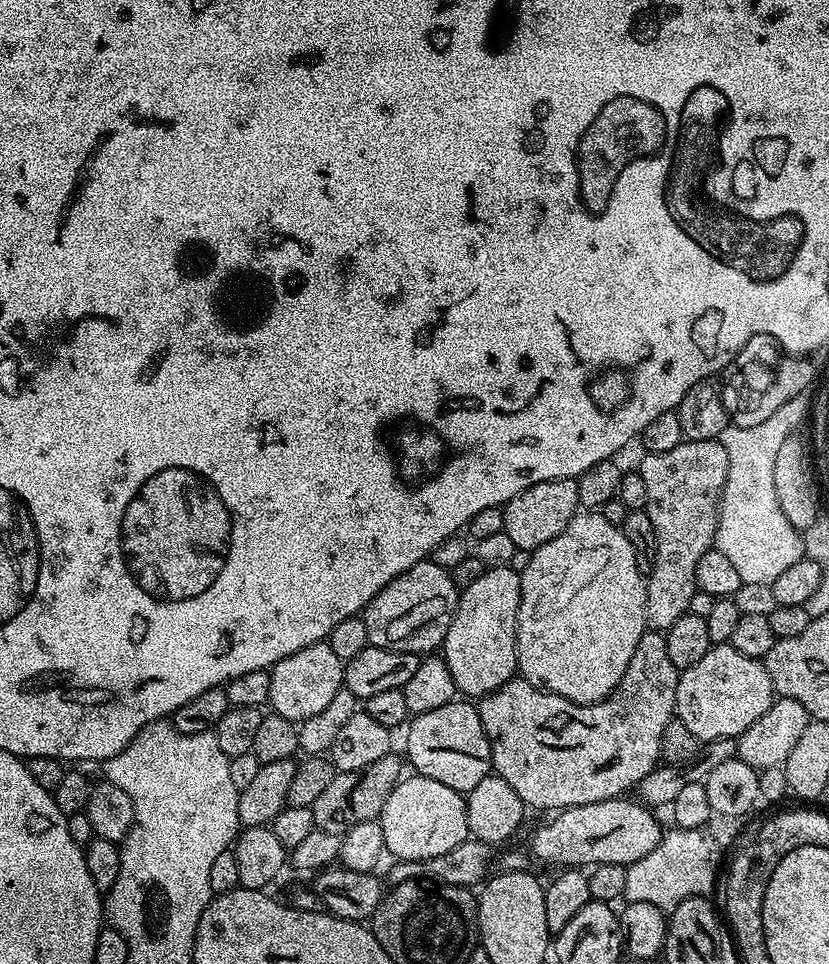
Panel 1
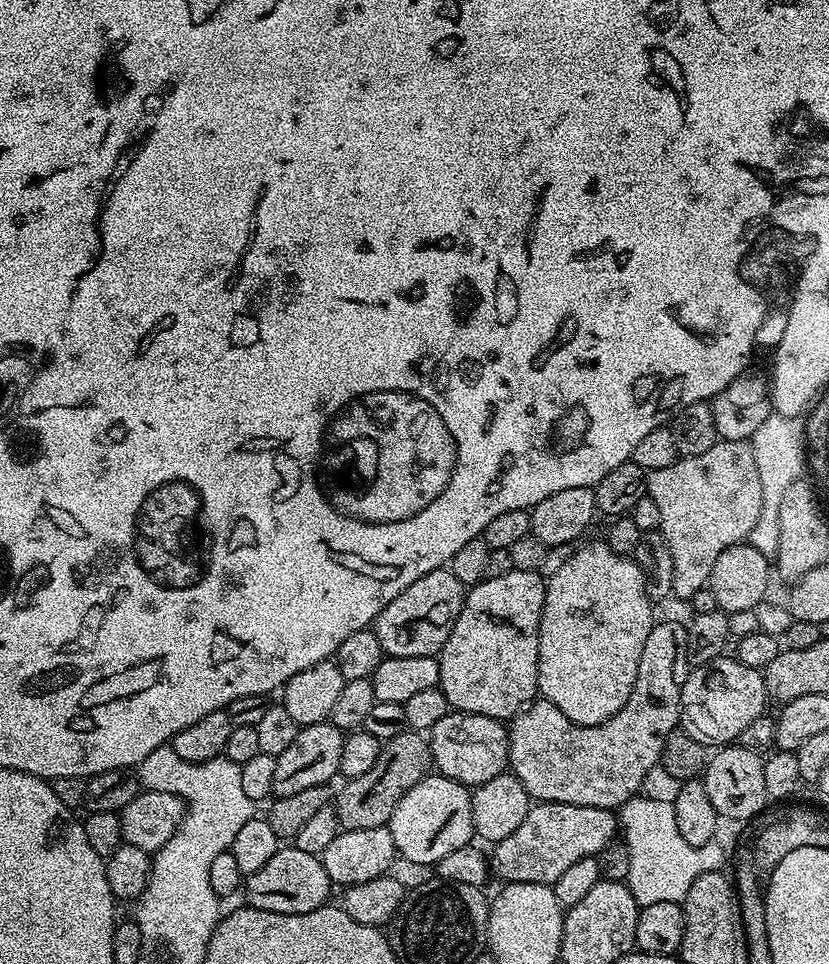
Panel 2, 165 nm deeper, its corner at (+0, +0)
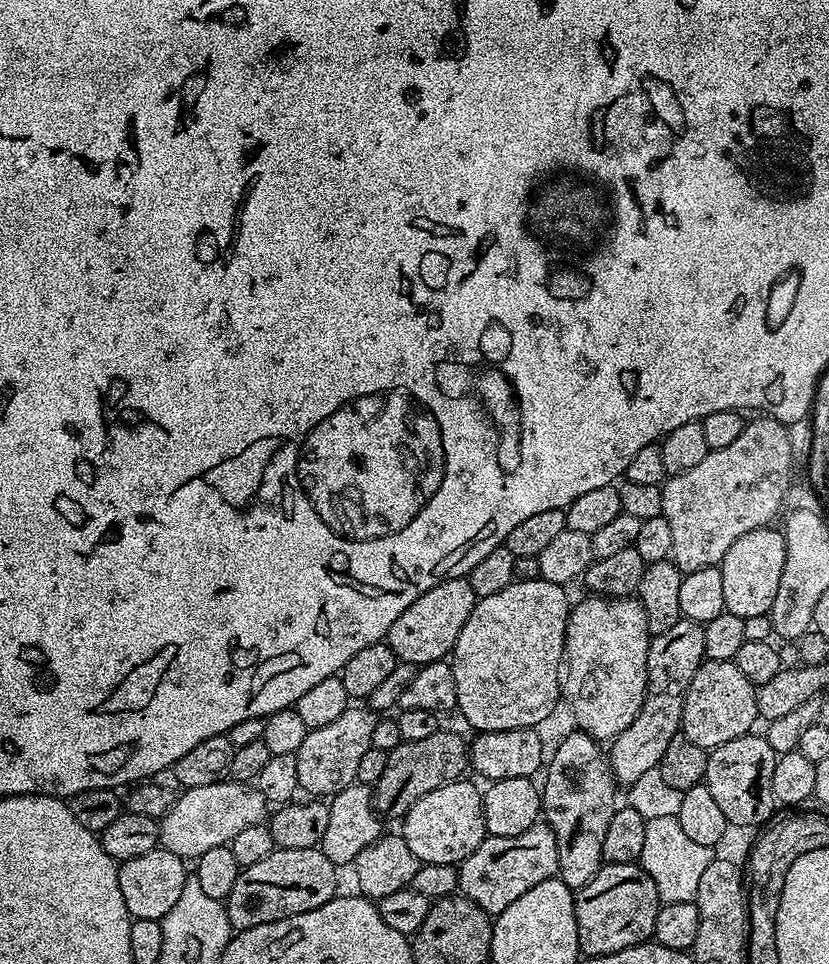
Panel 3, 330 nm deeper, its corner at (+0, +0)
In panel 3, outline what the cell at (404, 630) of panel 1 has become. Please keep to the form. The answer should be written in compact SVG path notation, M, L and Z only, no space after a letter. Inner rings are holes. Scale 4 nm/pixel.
M461 578L438 582L438 586L410 602L410 606L398 614L398 622L390 626L386 637L386 643L397 661L419 666L445 659L456 644L458 634L462 634L462 626L466 626L466 618L470 618L470 610L474 610L477 599L468 579Z

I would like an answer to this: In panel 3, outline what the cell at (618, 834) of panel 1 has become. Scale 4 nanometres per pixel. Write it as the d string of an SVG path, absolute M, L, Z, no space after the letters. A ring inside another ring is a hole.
M538 822L520 835L489 836L467 856L458 868L459 891L491 916L500 915L511 902L539 882L553 879L557 874L557 840L551 827Z

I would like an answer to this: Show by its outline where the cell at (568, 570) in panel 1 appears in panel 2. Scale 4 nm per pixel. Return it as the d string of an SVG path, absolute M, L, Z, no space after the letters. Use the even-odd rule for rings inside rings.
M604 542L577 547L566 564L546 580L538 638L539 695L558 706L578 726L598 726L614 718L634 690L638 662L654 623L652 611L654 605L646 594L644 571L631 555L620 556Z

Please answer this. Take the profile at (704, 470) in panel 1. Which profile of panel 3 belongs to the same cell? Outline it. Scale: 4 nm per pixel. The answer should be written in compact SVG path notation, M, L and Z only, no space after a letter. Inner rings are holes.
M771 415L757 416L760 416L757 420L749 419L745 423L742 434L738 434L730 446L709 450L698 466L677 476L668 476L660 489L662 515L666 522L670 522L670 539L674 542L670 559L682 574L719 566L726 550L730 550L742 534L769 527L775 521L772 519L781 515L780 507L788 492L788 479L792 476L794 463L788 429Z

